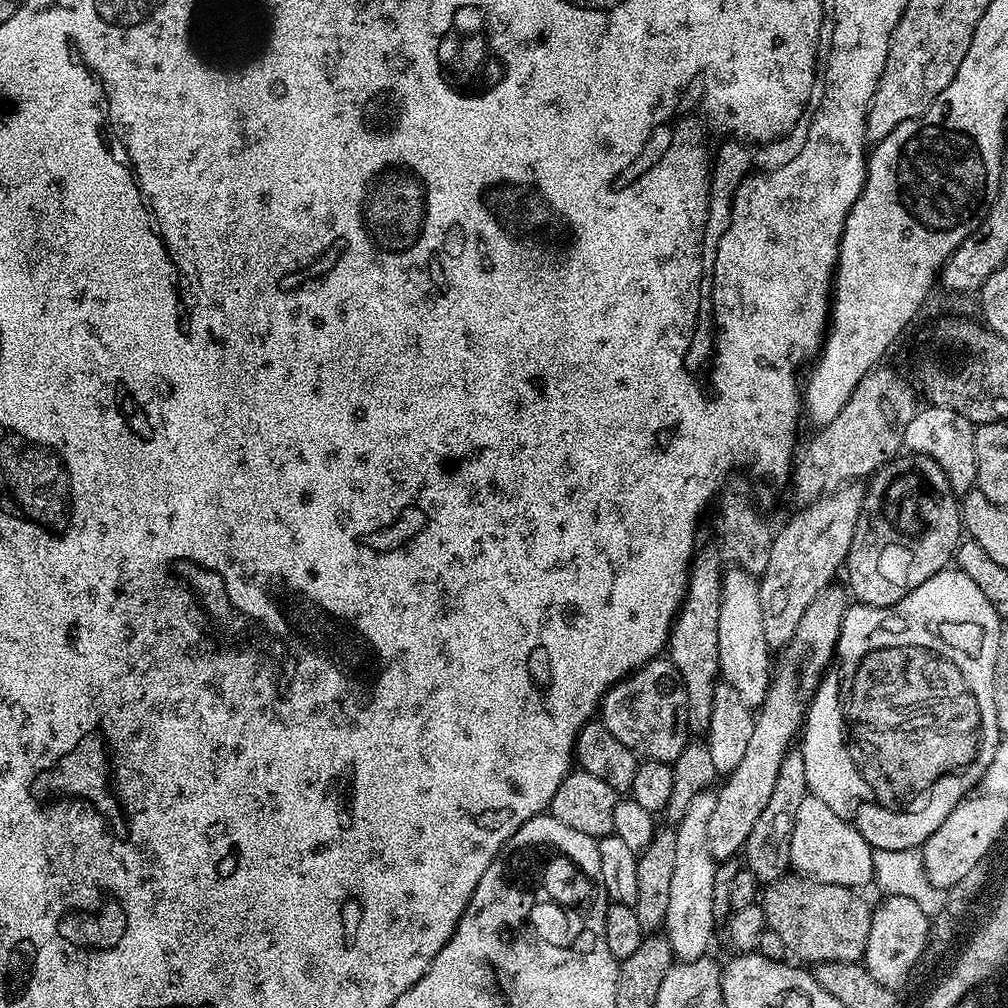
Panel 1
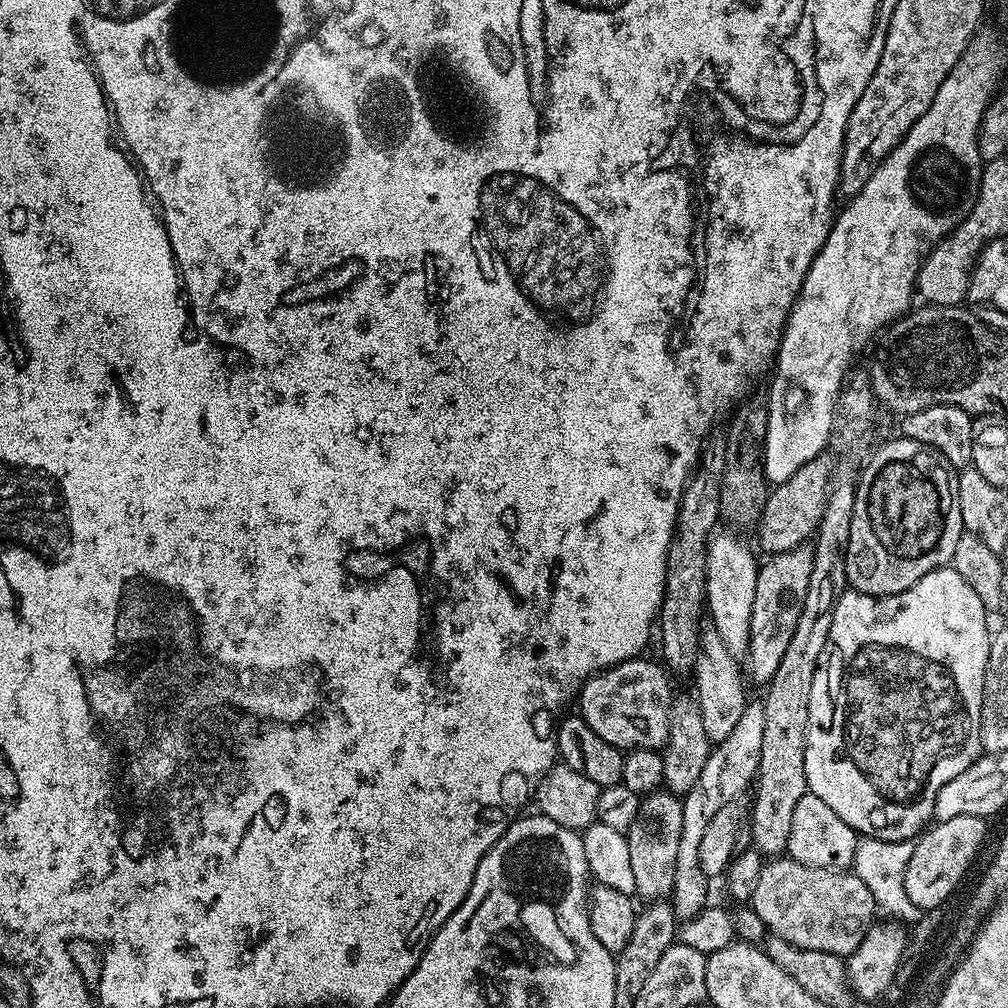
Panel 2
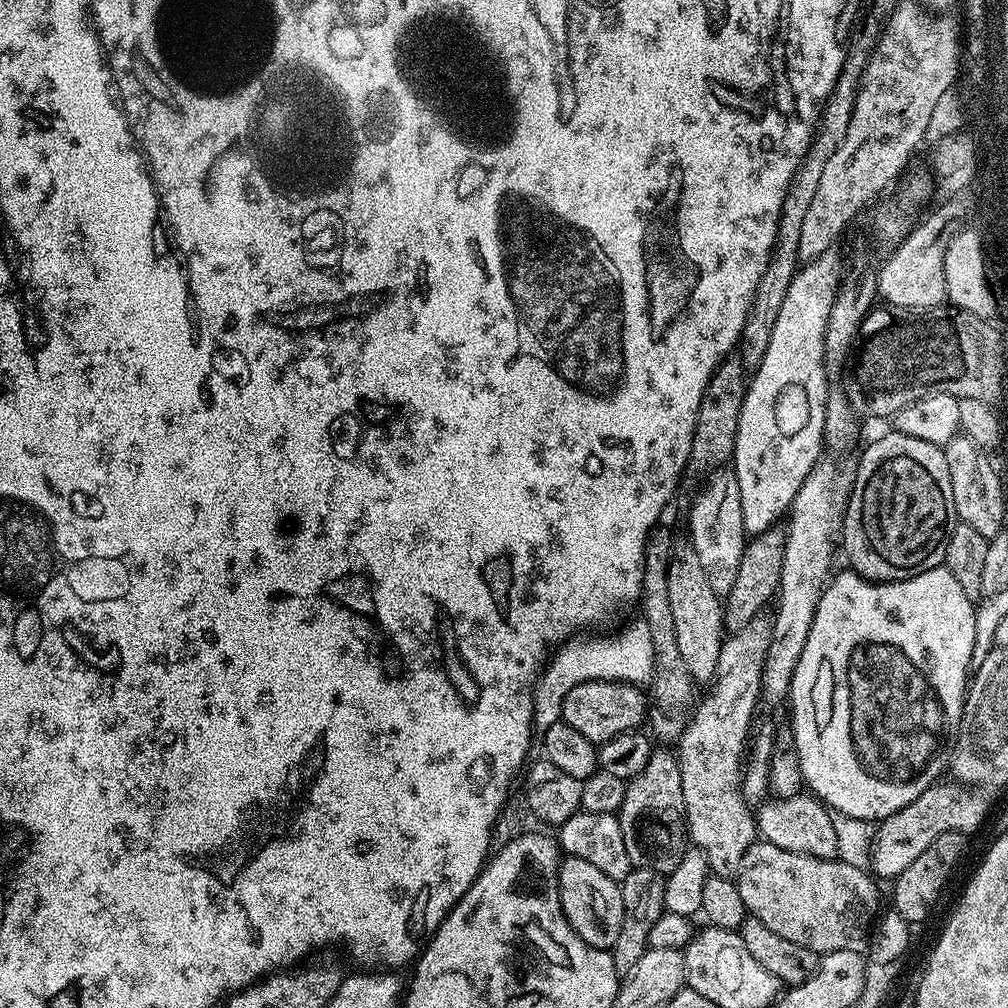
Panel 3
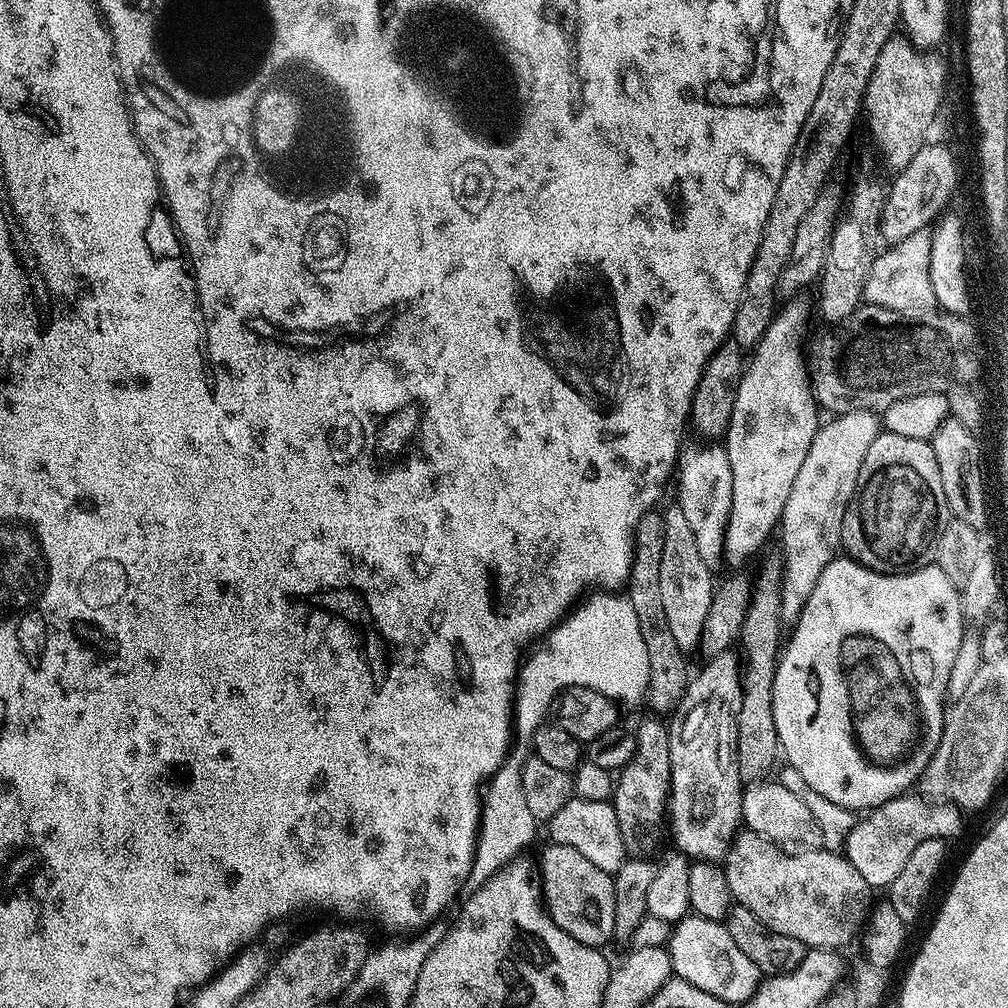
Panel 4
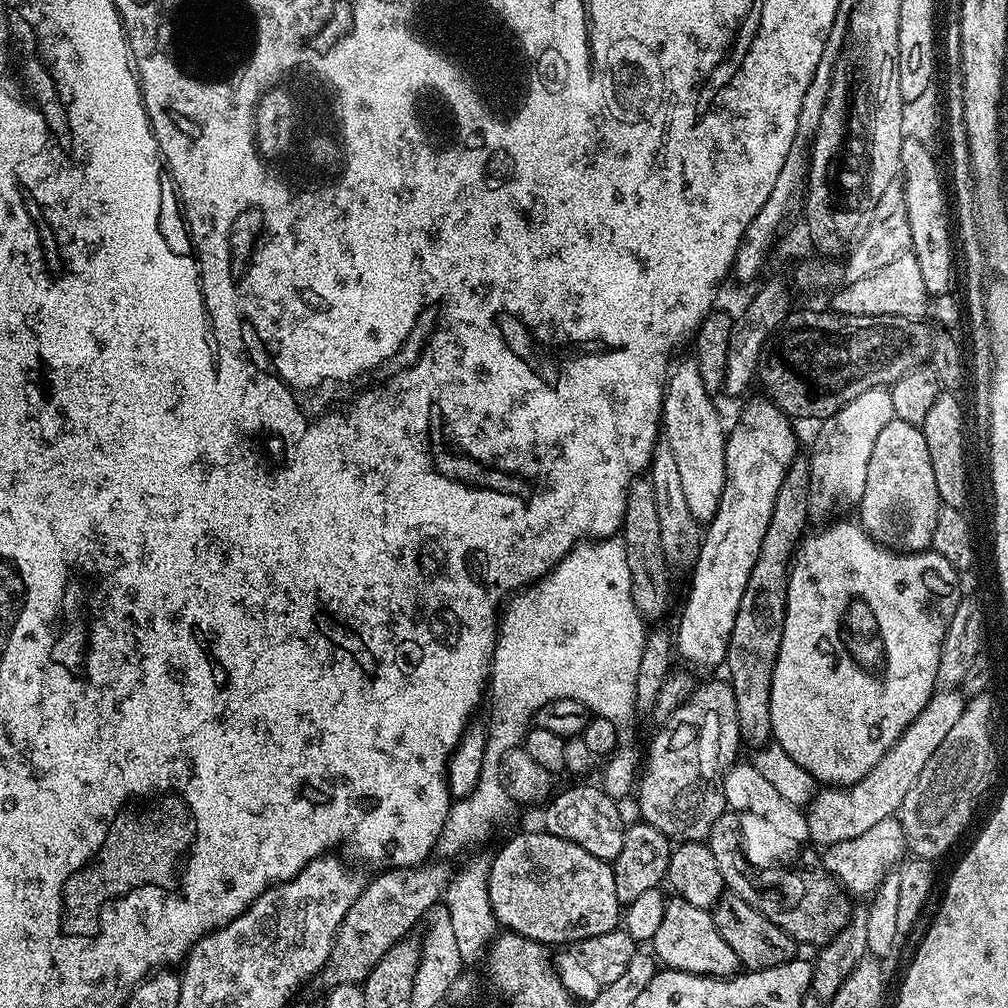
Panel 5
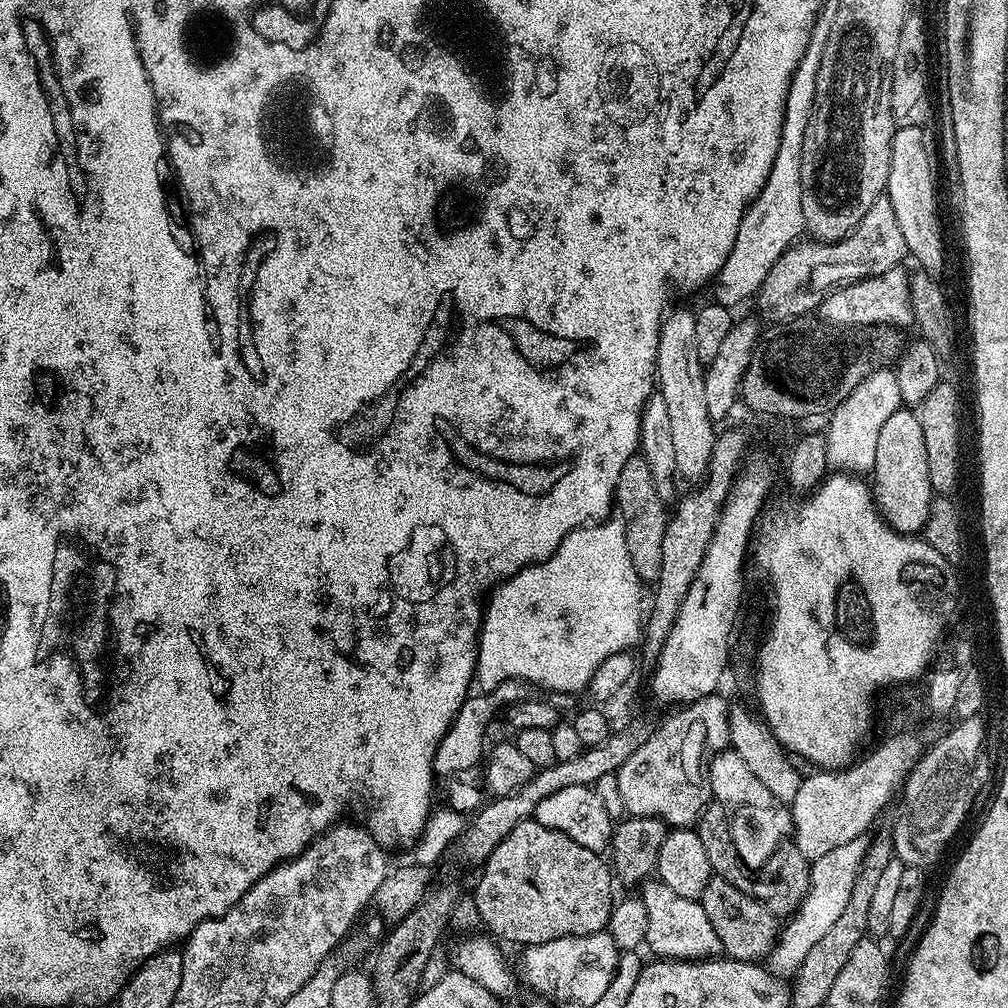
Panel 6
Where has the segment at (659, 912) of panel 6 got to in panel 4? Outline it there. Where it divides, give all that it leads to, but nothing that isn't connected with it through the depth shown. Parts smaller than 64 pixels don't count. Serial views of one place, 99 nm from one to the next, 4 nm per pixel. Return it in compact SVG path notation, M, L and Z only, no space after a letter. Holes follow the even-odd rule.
M689 914L675 921L666 947L672 971L679 979L734 1006L738 1006L743 1000L749 1000L762 983L758 966L754 966L754 962L750 962L750 958L746 958L746 954L738 950L734 938L730 938L727 923Z

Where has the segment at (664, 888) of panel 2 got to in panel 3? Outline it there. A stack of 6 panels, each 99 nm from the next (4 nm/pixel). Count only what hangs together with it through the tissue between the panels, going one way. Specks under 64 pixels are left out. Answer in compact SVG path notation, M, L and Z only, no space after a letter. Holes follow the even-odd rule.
M664 750L653 751L650 762L630 781L626 798L622 798L622 806L618 819L622 826L622 842L626 842L626 854L630 854L633 868L649 868L661 874L673 872L682 862L686 849L690 844L688 825L684 819L684 799L682 798L682 774L680 761L675 755L667 756Z

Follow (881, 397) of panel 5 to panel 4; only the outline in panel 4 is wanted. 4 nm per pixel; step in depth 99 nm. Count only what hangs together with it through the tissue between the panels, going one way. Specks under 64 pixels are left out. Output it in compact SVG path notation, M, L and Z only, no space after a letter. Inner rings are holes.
M871 408L845 410L829 420L832 420L829 424L821 423L817 427L814 442L810 442L810 451L806 454L806 462L802 462L802 470L798 470L798 478L794 478L790 498L786 498L782 519L782 559L783 610L788 618L800 615L800 610L822 570L830 561L837 559L838 549L842 544L840 535L844 516L856 495L856 483L866 462L866 450L870 450L870 442L874 442L874 438L882 431L881 417Z

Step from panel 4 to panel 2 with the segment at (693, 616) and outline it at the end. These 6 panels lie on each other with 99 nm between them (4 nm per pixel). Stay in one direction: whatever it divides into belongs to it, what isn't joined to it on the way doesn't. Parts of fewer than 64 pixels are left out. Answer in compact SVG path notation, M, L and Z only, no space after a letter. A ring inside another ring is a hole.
M711 624L705 625L700 633L699 654L692 671L696 684L694 695L702 710L702 724L705 727L709 743L717 744L729 736L745 710L748 697L744 690L744 672L739 659L730 654L726 642Z

